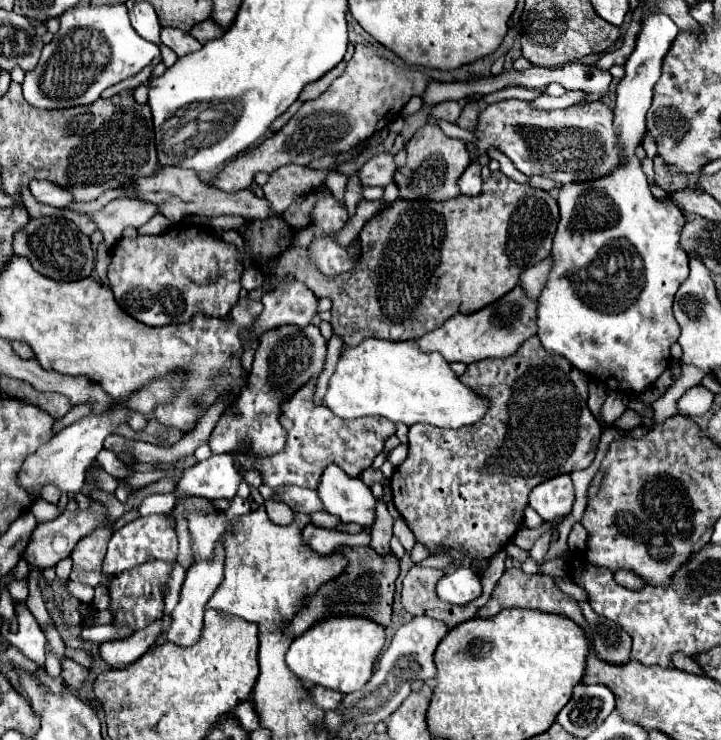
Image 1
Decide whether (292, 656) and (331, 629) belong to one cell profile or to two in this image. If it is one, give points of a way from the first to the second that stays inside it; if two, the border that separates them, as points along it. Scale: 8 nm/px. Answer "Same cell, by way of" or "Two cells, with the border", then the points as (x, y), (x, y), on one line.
Same cell, by way of (294, 652), (309, 645), (326, 632)

